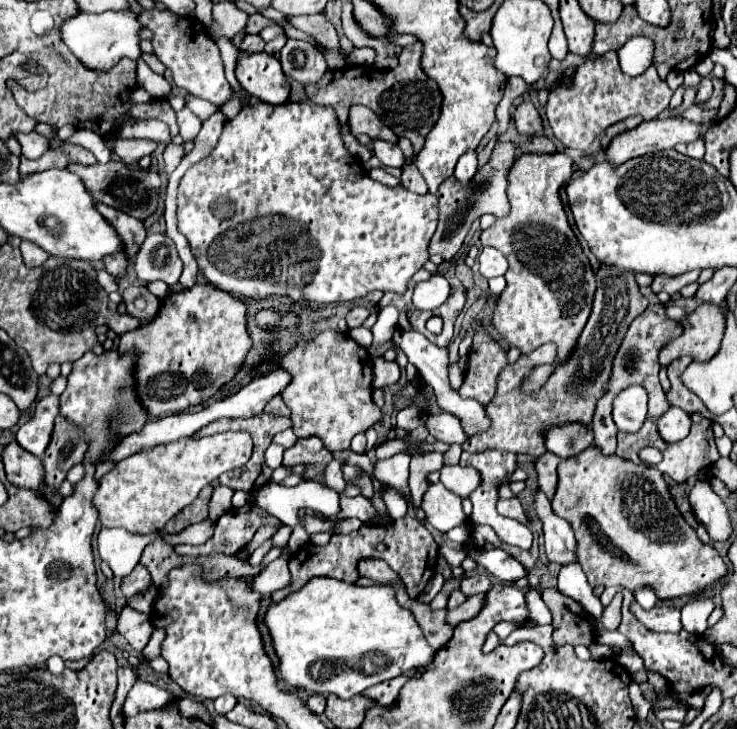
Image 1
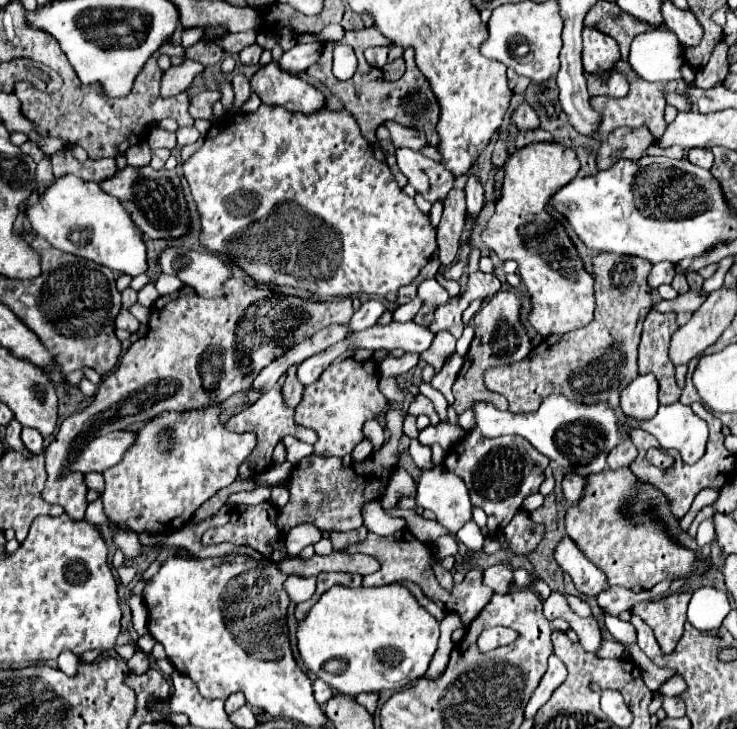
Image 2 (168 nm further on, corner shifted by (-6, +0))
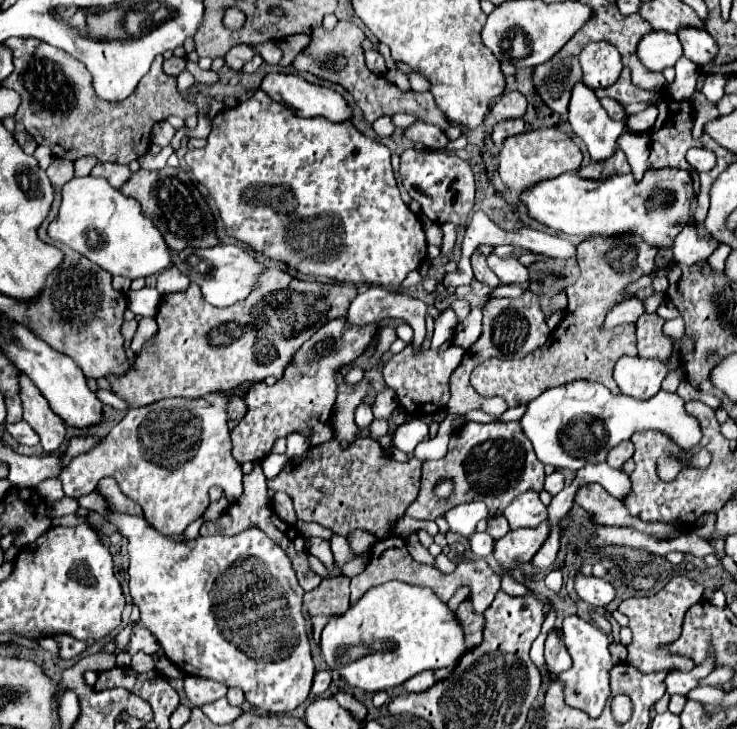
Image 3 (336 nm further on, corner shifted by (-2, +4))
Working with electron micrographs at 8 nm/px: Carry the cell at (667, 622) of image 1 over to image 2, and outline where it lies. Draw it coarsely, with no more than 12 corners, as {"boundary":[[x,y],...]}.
{"boundary":[[692,592],[636,602],[664,652],[672,652],[686,624]]}

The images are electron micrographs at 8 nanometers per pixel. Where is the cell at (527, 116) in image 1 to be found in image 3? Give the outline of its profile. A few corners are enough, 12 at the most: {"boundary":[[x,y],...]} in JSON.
{"boundary":[[506,92],[492,106],[494,118],[522,118],[526,98]]}

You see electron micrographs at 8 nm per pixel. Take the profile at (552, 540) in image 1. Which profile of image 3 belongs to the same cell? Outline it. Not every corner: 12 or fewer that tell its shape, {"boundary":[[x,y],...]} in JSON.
{"boundary":[[578,574],[574,586],[594,608],[606,608],[616,598],[604,578]]}

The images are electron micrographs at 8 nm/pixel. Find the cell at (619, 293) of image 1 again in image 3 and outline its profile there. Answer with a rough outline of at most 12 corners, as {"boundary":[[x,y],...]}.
{"boundary":[[636,234],[578,244],[582,276],[542,348],[490,358],[472,386],[510,408],[594,380],[618,394],[636,326],[604,330],[658,248]]}

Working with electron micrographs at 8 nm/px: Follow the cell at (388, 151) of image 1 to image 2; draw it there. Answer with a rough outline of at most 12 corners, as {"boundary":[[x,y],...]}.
{"boundary":[[398,148],[400,172],[428,202],[444,200],[454,176],[420,152]]}

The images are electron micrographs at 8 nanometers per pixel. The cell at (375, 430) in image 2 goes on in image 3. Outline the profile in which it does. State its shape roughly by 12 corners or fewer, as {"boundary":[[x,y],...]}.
{"boundary":[[366,402],[356,408],[356,424],[370,426],[374,416]]}

